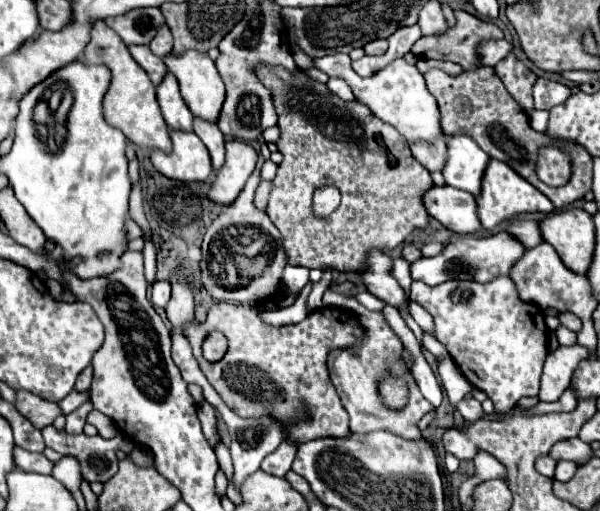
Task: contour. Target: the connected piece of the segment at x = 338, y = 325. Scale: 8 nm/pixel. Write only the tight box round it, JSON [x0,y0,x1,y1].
[181,302,363,442]

